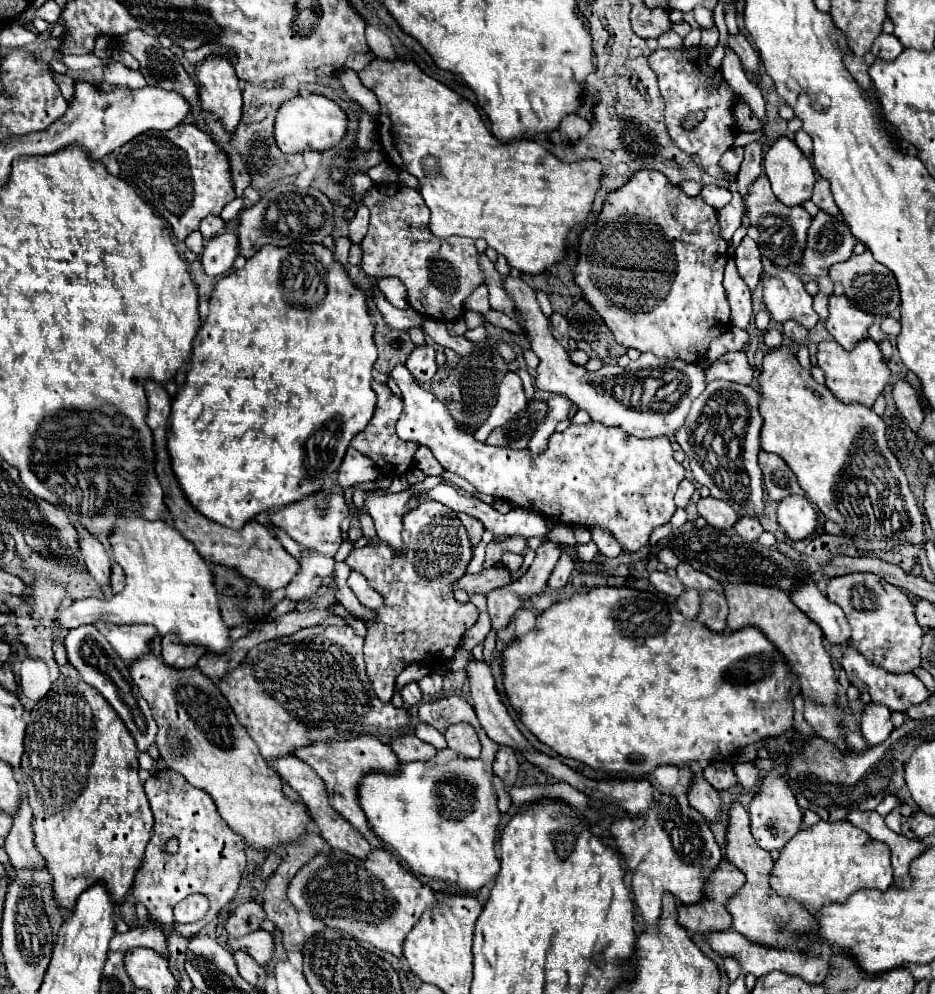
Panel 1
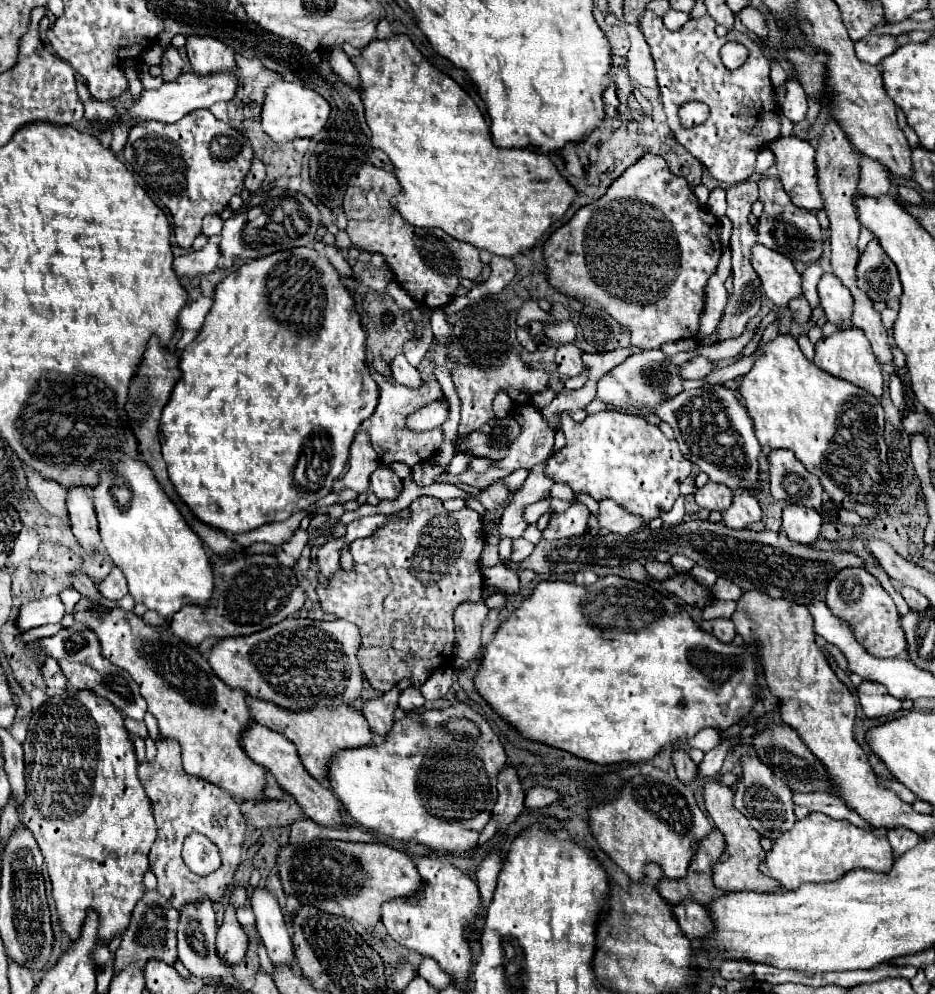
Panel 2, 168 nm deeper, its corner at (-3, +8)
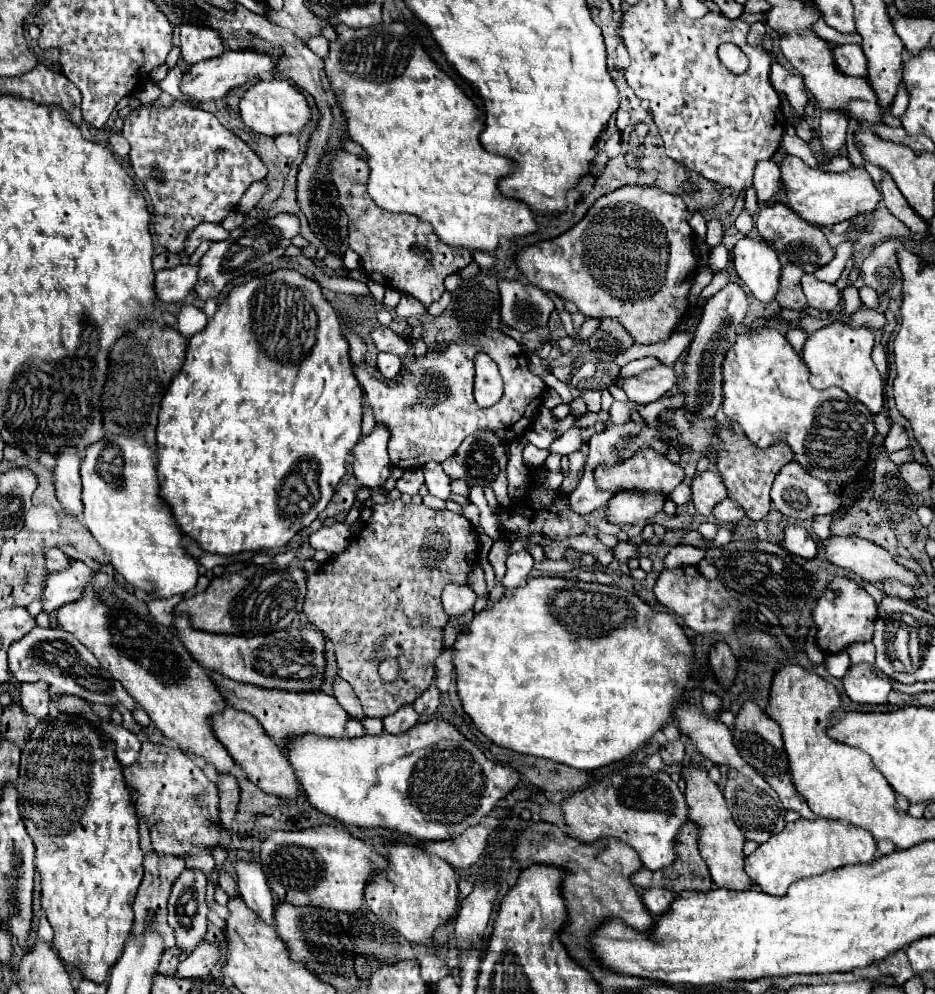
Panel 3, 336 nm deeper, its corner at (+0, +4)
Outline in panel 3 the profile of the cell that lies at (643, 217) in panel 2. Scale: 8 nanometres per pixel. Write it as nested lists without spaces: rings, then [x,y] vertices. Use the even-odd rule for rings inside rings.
[[[624,185],[602,195],[576,227],[554,239],[526,247],[514,259],[532,285],[542,291],[554,291],[564,301],[572,301],[586,317],[618,319],[636,343],[650,345],[666,341],[688,313],[688,295],[700,261],[694,243],[696,235],[688,225],[688,207],[682,197],[666,193],[656,185]]]

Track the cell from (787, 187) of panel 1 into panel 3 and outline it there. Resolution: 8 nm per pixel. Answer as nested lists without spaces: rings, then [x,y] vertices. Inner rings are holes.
[[[784,155],[780,161],[782,183],[786,189],[788,205],[808,223],[818,227],[830,227],[840,221],[848,221],[858,213],[870,213],[876,209],[882,193],[876,189],[872,177],[864,169],[850,169],[846,173],[828,173],[816,167],[808,167],[794,155]]]

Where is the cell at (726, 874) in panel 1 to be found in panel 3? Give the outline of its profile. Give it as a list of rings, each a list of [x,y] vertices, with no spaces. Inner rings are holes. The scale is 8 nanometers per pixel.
[[[694,821],[686,823],[682,835],[678,835],[678,859],[670,867],[666,867],[666,871],[650,871],[644,867],[642,871],[638,871],[638,875],[634,875],[634,885],[640,889],[664,887],[676,893],[712,891],[712,879],[706,863],[700,857],[698,839],[700,827]]]

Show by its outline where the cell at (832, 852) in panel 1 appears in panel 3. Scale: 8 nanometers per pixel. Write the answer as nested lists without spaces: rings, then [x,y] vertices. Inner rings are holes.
[[[800,817],[796,823],[786,823],[780,833],[772,835],[752,855],[746,857],[746,875],[756,885],[760,885],[764,893],[784,895],[798,879],[822,875],[844,865],[872,863],[876,859],[876,851],[876,839],[868,831],[830,819],[808,821]]]

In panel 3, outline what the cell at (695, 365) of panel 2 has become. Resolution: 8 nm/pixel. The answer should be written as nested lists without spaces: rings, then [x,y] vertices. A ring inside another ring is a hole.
[[[660,365],[654,369],[648,369],[636,377],[624,379],[620,387],[626,391],[626,395],[636,403],[652,403],[664,393],[672,389],[672,385],[678,383],[678,373],[672,365]]]

